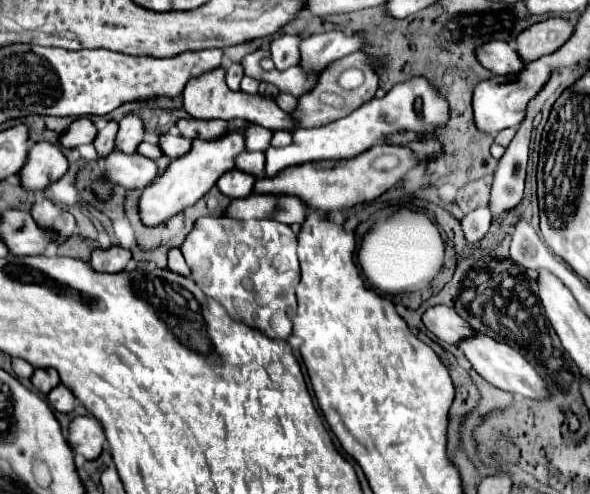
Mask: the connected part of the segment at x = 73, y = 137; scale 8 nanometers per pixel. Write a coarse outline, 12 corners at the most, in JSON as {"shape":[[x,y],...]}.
{"shape":[[77,118],[61,134],[63,148],[91,144],[97,128],[87,118]]}

